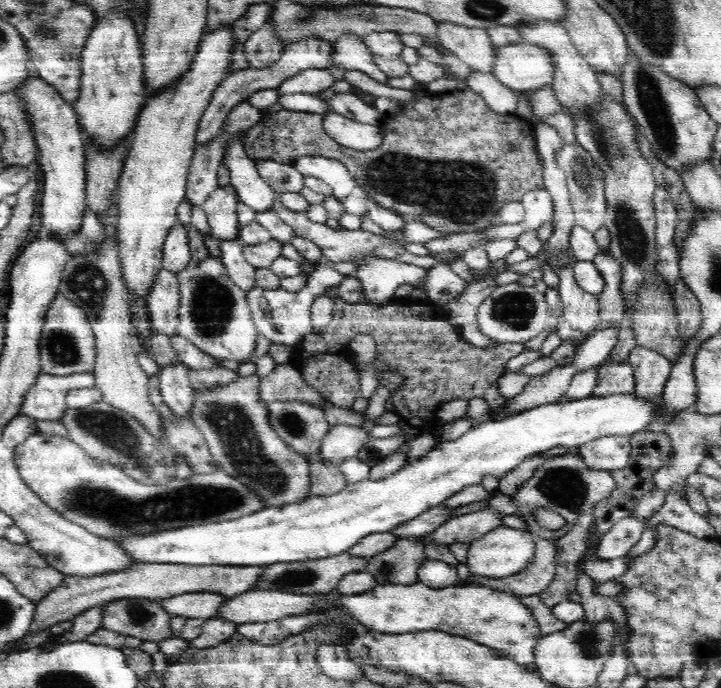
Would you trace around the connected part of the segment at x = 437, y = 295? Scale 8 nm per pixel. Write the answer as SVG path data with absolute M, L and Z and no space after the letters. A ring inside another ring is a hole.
M438 263L427 269L421 284L428 299L437 304L448 304L451 300L458 298L466 287L467 282L454 273L446 263Z

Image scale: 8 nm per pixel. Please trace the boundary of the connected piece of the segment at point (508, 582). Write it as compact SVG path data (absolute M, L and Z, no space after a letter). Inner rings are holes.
M536 539L535 543L535 559L524 571L504 579L474 575L468 582L459 584L486 586L518 598L539 595L556 576L556 546L553 540Z

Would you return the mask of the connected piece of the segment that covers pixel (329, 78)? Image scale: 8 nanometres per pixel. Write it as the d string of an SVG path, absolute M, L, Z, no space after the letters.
M310 68L288 78L276 90L280 96L299 93L318 94L332 88L336 82L328 69Z

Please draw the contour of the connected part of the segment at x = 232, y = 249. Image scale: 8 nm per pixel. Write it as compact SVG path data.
M242 239L236 241L220 240L219 259L234 284L237 284L246 292L253 292L257 290L257 284L255 283L256 268L248 264L244 258L243 248L245 245Z

